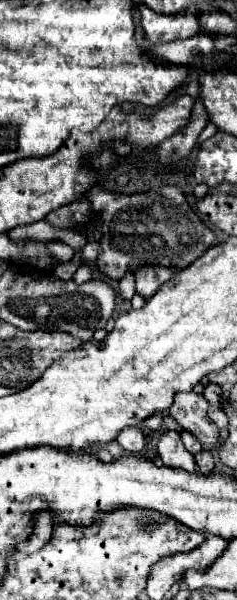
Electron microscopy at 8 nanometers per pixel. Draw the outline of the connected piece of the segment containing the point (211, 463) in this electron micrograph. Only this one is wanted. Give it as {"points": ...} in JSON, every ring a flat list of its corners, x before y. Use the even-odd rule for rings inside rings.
{"points":[[199,452,195,454,195,462,197,462,197,472,203,474,203,476,209,476,215,468,215,458,207,452]]}

